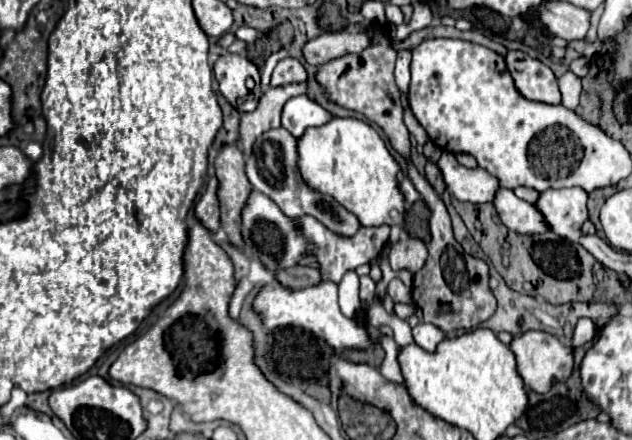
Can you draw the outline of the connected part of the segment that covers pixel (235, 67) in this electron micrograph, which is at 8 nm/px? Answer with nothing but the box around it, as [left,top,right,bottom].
[213,54,259,112]

